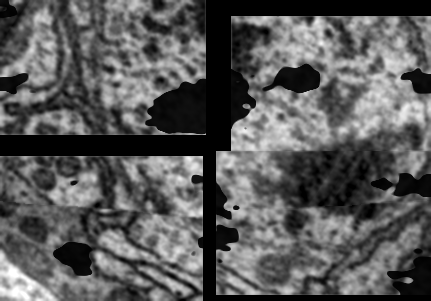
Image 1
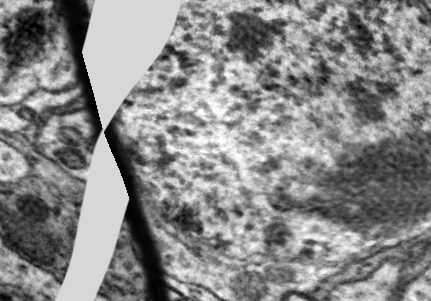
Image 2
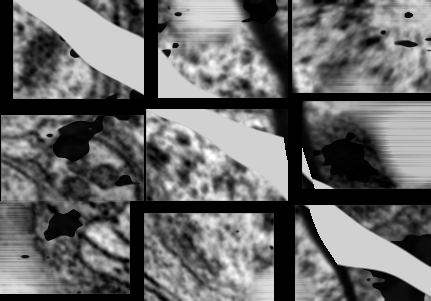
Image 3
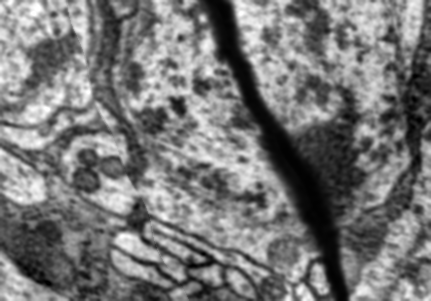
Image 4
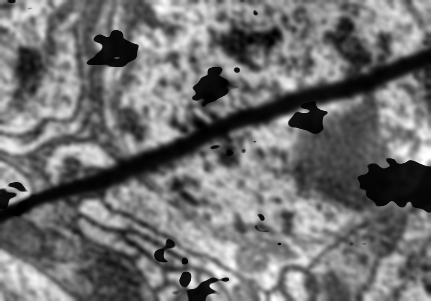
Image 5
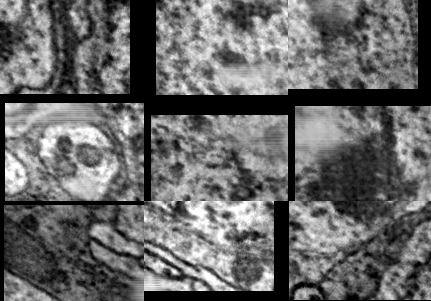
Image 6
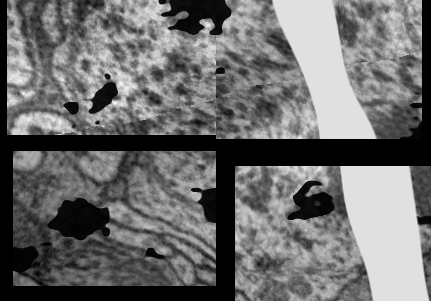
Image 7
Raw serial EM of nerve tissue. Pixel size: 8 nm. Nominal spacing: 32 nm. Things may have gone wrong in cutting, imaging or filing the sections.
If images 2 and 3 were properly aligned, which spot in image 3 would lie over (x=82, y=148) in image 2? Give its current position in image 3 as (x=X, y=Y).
(x=90, y=180)

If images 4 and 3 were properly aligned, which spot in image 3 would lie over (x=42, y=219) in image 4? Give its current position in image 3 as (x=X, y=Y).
(x=15, y=202)

